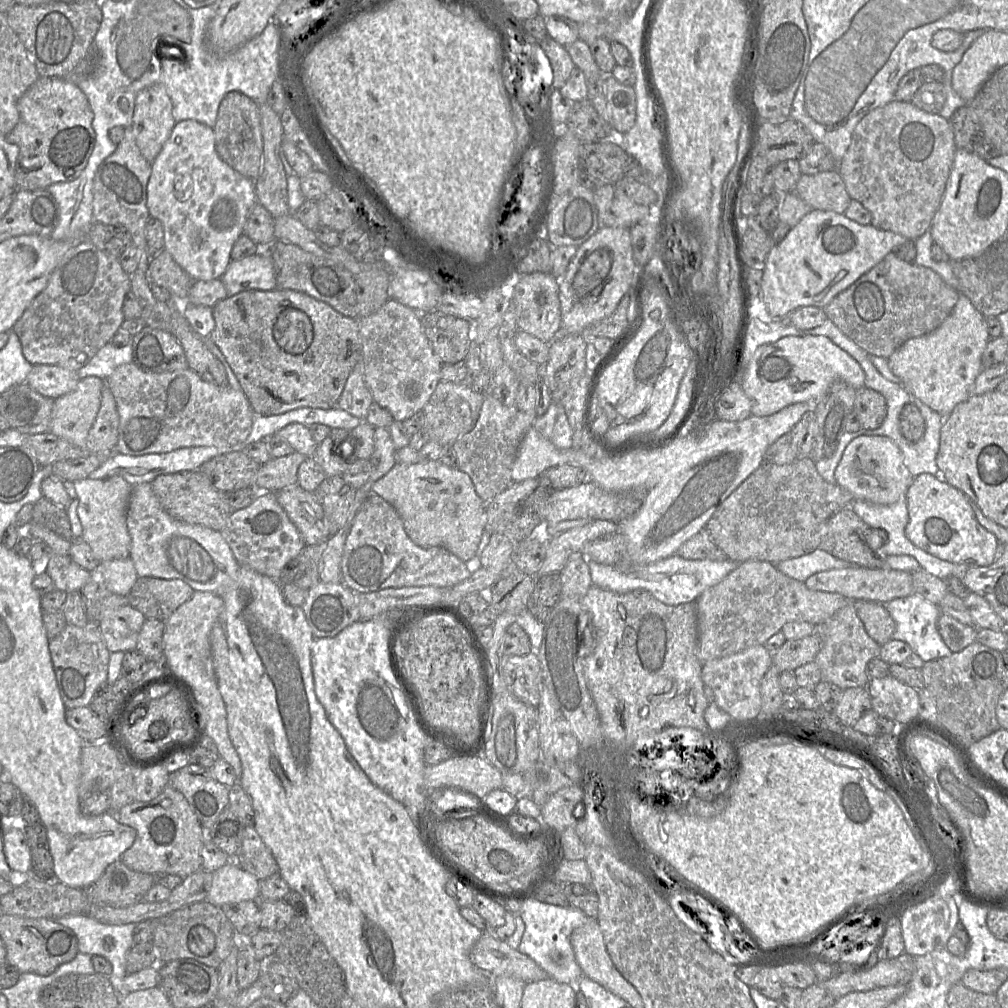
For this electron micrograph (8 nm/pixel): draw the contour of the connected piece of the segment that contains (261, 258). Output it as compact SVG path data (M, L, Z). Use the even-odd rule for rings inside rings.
M264 249L242 259L231 260L220 279L228 296L248 290L278 288L273 259Z

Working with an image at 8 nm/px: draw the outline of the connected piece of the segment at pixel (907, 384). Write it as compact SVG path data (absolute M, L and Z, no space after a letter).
M960 294L952 312L945 321L933 332L904 342L887 359L888 366L913 398L920 400L946 418L956 405L972 395L971 388L983 369L982 354L989 339L986 318L965 295Z

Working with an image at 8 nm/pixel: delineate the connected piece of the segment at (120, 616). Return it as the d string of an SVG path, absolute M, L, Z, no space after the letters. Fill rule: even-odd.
M129 604L104 611L99 617L98 626L108 651L113 653L136 649L144 621L144 615Z

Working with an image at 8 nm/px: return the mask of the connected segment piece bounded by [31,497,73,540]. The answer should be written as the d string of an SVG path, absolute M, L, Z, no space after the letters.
M45 497L33 504L31 522L48 528L62 538L73 540L66 507L57 505Z

